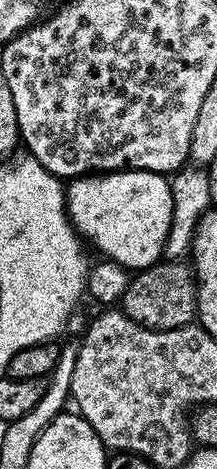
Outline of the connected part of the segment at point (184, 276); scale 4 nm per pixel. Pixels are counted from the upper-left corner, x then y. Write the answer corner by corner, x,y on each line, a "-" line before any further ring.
160,261
143,271
134,272
129,289
125,289
121,300
121,309
137,325
154,331
168,331
186,327
196,318
199,310
199,288
195,281
195,272
183,263

